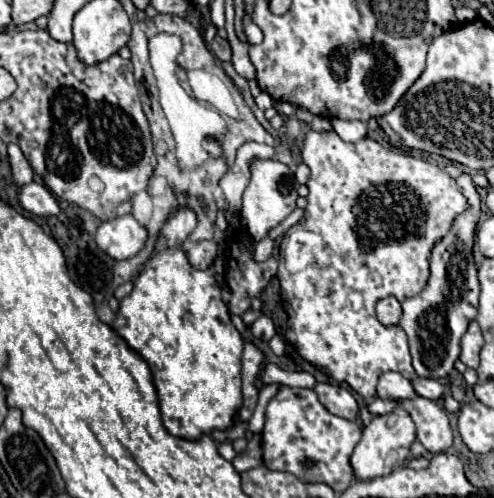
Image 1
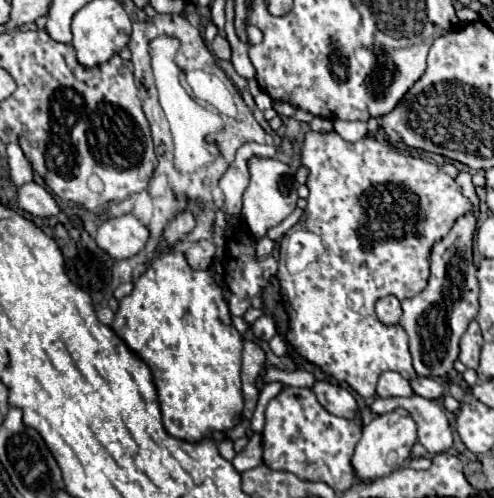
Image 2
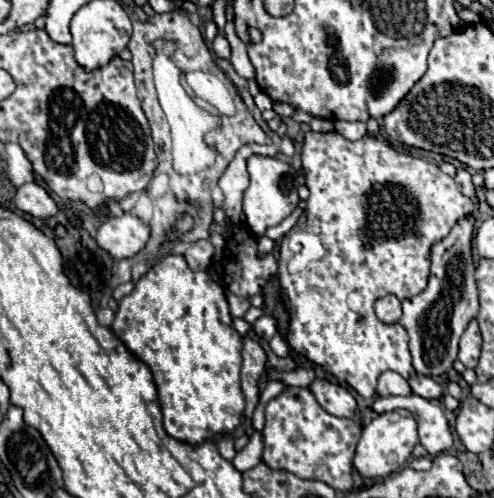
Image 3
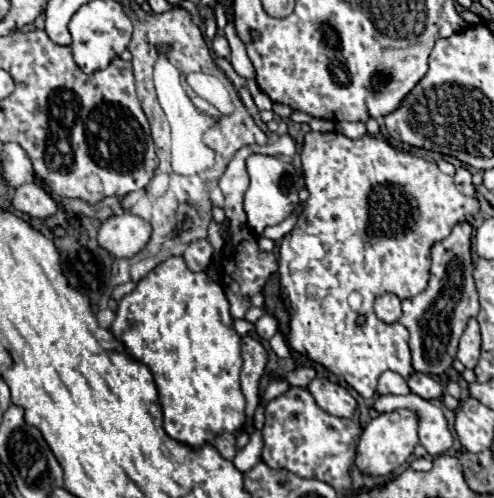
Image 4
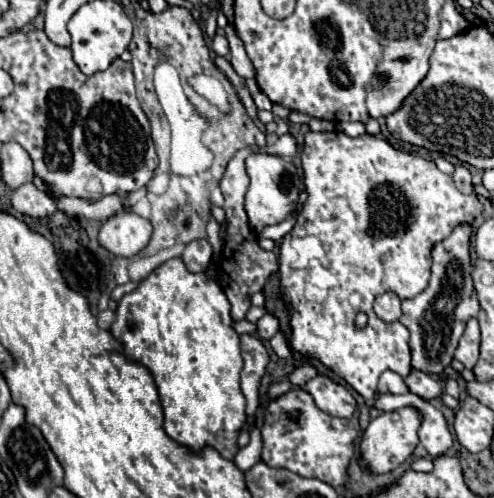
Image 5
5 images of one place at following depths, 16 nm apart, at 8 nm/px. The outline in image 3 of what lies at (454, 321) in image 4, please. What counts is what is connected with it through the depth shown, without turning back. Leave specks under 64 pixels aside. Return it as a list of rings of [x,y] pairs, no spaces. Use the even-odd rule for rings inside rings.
[[[472,214],[460,218],[450,234],[432,246],[432,268],[426,290],[402,302],[404,314],[400,324],[410,336],[412,366],[418,374],[432,378],[444,376],[458,356],[458,340],[462,332],[478,314],[478,286],[472,262],[474,222],[476,218]]]

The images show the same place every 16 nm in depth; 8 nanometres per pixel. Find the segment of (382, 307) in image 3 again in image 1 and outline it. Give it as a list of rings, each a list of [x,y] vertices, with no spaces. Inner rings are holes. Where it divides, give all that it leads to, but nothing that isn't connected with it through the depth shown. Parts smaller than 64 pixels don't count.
[[[392,296],[388,298],[382,298],[378,304],[376,304],[376,316],[378,320],[384,324],[384,326],[396,326],[400,322],[400,316],[402,316],[402,308],[400,308],[400,302]]]

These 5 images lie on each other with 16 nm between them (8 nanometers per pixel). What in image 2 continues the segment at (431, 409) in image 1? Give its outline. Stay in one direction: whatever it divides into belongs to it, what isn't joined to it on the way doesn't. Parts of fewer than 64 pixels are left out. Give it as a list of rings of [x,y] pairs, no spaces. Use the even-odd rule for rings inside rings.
[[[412,396],[412,398],[374,398],[370,404],[372,414],[388,414],[396,406],[406,408],[410,416],[416,422],[418,428],[418,442],[430,452],[430,454],[440,454],[446,452],[452,446],[452,428],[448,424],[448,418],[444,410],[422,396]]]

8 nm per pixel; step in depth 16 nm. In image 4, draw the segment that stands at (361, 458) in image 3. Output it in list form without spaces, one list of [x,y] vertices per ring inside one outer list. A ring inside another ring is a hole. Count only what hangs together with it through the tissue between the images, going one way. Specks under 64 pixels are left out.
[[[400,408],[394,412],[378,414],[364,430],[356,448],[354,464],[366,476],[386,476],[402,466],[410,456],[414,446],[418,444],[418,418],[412,410]]]

